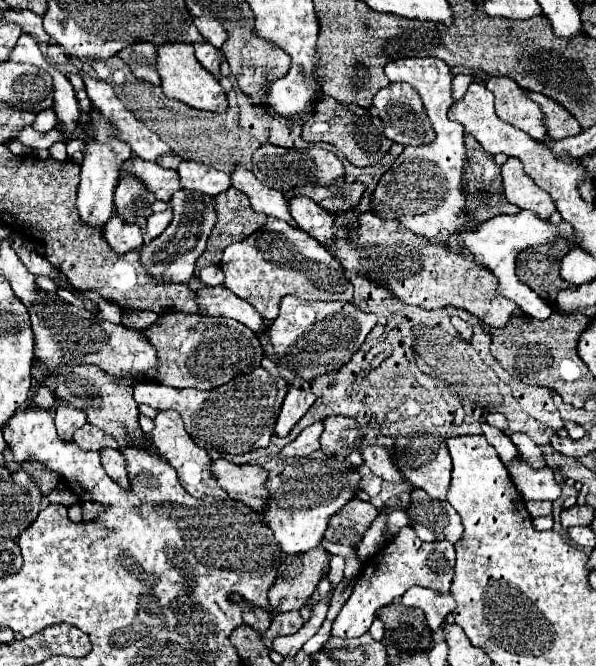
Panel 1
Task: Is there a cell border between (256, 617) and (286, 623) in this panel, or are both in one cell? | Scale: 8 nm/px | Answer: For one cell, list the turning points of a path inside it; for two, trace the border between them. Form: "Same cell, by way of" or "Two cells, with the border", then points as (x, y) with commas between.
Two cells, with the border (262, 635), (269, 629), (269, 626), (272, 622), (272, 615)

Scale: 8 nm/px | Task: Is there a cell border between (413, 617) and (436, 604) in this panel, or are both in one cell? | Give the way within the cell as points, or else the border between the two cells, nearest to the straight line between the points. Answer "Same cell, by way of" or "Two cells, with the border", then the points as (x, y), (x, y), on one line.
Two cells, with the border (399, 602), (403, 603), (405, 606), (420, 608), (424, 612), (425, 620), (428, 624), (428, 627), (432, 631)

